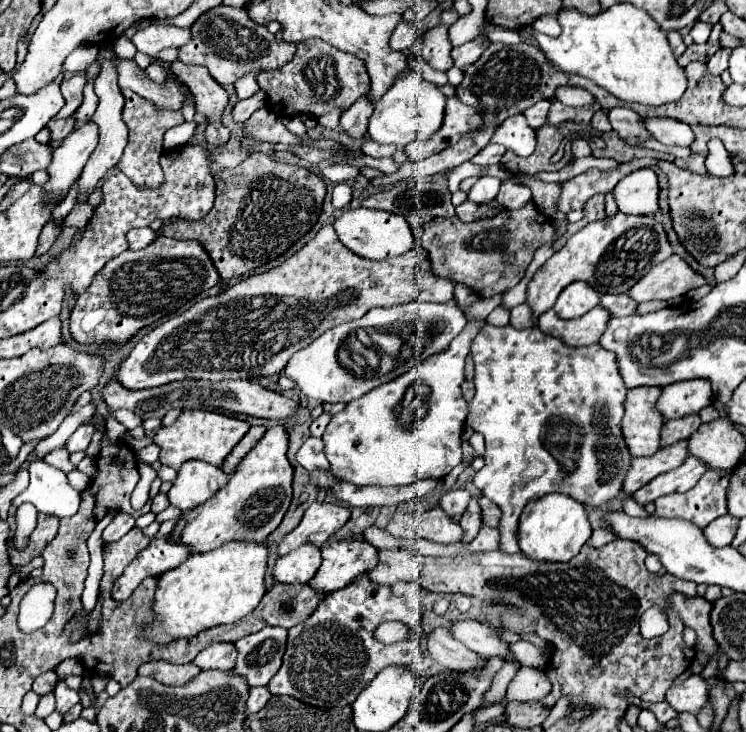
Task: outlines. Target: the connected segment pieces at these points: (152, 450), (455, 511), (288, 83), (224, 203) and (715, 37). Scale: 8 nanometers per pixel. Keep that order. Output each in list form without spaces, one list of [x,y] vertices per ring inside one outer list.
[[[150,444],[150,446],[146,446],[146,448],[142,448],[142,450],[136,452],[138,460],[140,460],[140,462],[148,462],[148,464],[156,462],[156,460],[158,460],[158,454],[160,454],[160,448],[158,448],[156,444]]]
[[[450,490],[448,494],[444,494],[444,498],[440,498],[440,508],[448,516],[462,516],[464,510],[468,508],[468,502],[470,502],[468,490]]]
[[[310,38],[298,44],[294,58],[280,70],[260,72],[258,86],[266,92],[266,104],[280,116],[312,116],[322,118],[332,110],[346,112],[360,96],[370,90],[370,76],[360,58],[340,52],[320,38]]]
[[[250,152],[244,164],[238,164],[236,168],[222,168],[216,172],[216,202],[214,208],[202,218],[202,220],[170,220],[162,234],[176,240],[198,240],[204,244],[206,252],[210,254],[214,266],[220,272],[222,280],[230,280],[240,274],[248,274],[266,262],[280,256],[288,246],[292,246],[298,238],[302,238],[318,220],[324,196],[326,196],[326,184],[320,176],[314,172],[306,172],[306,168],[296,164],[278,162],[262,152]]]
[[[720,22],[714,24],[714,30],[712,30],[708,42],[702,44],[702,46],[690,46],[690,48],[686,48],[686,52],[678,58],[680,66],[684,68],[684,66],[688,66],[688,64],[694,62],[694,60],[698,60],[698,62],[708,62],[708,58],[710,58],[716,50],[720,50],[720,34],[722,34],[722,32],[724,32],[722,24],[720,24]]]

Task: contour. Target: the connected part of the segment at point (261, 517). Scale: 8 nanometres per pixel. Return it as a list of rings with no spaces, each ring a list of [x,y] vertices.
[[[284,426],[270,428],[240,462],[236,474],[230,476],[230,482],[220,488],[208,502],[196,506],[180,518],[172,530],[172,538],[188,544],[192,552],[208,552],[232,540],[266,540],[268,534],[278,528],[292,502],[294,468],[290,466],[286,452],[288,430]]]

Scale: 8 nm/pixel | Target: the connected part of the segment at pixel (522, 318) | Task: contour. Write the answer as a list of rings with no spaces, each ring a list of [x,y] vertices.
[[[526,302],[516,306],[516,308],[512,308],[510,324],[514,328],[532,328],[532,326],[536,326],[536,322],[538,322],[538,318],[536,316],[532,318],[532,308]]]

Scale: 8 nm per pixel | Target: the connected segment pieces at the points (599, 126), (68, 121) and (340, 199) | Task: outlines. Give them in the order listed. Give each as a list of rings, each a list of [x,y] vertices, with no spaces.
[[[600,108],[594,112],[594,118],[592,118],[592,128],[596,128],[598,132],[608,132],[612,126],[610,126],[610,120],[606,116],[606,112]]]
[[[70,116],[70,118],[64,118],[64,120],[54,120],[54,122],[48,124],[48,128],[50,128],[50,132],[52,132],[52,142],[62,140],[62,138],[68,136],[68,132],[72,132],[72,128],[74,128],[74,118]]]
[[[336,184],[334,192],[332,192],[332,204],[334,208],[344,208],[348,206],[352,200],[352,190],[348,184]]]

